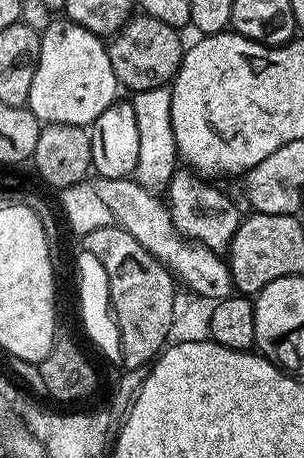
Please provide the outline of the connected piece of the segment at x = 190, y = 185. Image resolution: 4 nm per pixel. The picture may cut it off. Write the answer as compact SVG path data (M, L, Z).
M179 168L175 170L172 180L166 187L166 200L177 232L182 237L198 241L220 254L229 247L242 216L230 207L232 202L222 191L205 182L207 181L195 171Z

